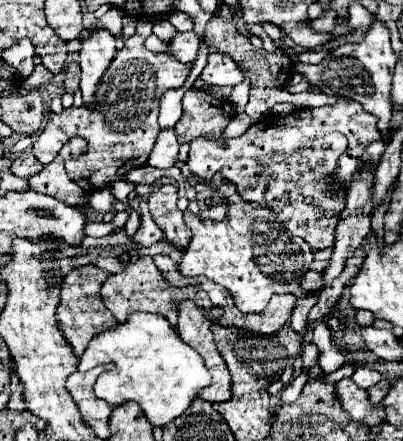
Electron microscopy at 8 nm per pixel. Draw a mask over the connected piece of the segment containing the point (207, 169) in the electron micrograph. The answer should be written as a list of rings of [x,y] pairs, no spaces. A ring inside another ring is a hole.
[[[343,100],[331,106],[313,108],[313,110],[295,110],[281,122],[269,124],[269,122],[257,122],[253,124],[243,136],[229,140],[207,140],[199,138],[189,144],[189,156],[185,164],[189,170],[203,180],[211,180],[215,173],[221,172],[225,180],[233,182],[237,186],[237,192],[247,202],[257,202],[263,206],[263,180],[257,178],[257,172],[263,168],[269,168],[271,164],[279,162],[285,154],[293,152],[295,148],[301,148],[307,144],[307,140],[313,140],[315,136],[323,136],[329,132],[341,132],[347,136],[349,146],[347,152],[341,156],[335,180],[341,180],[343,186],[349,186],[351,176],[363,168],[363,164],[377,164],[379,156],[385,152],[387,142],[383,140],[381,132],[377,132],[377,118],[363,110],[359,102]],[[199,144],[199,146],[197,146]],[[219,144],[219,146],[217,146]]]

